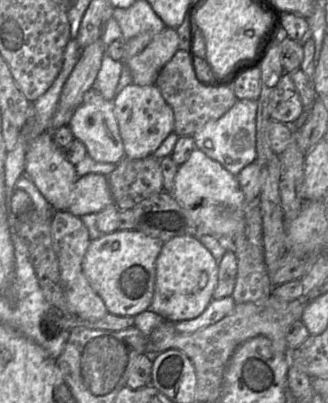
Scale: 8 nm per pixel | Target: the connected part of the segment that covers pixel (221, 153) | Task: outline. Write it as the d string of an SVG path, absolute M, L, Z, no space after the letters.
M238 99L223 116L206 123L192 135L196 147L236 176L245 166L255 162L257 158L257 107L257 100Z

